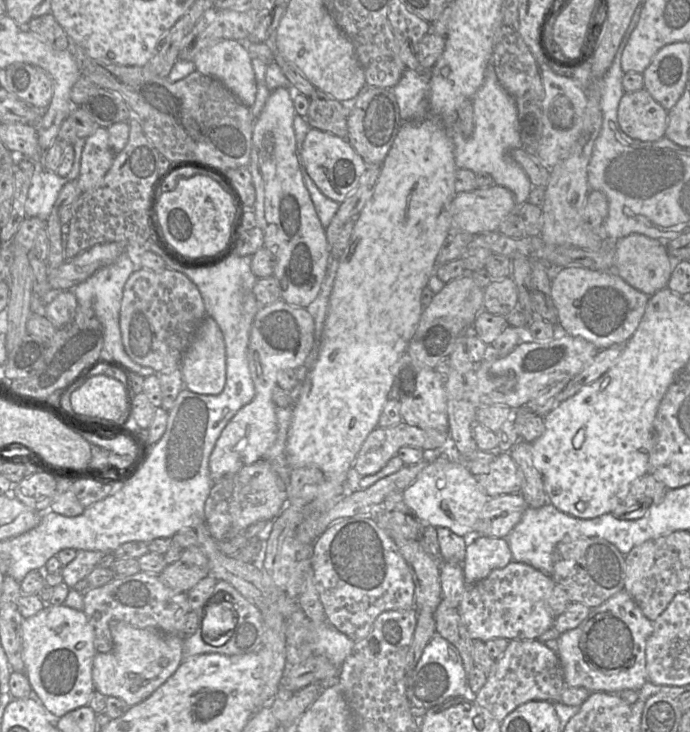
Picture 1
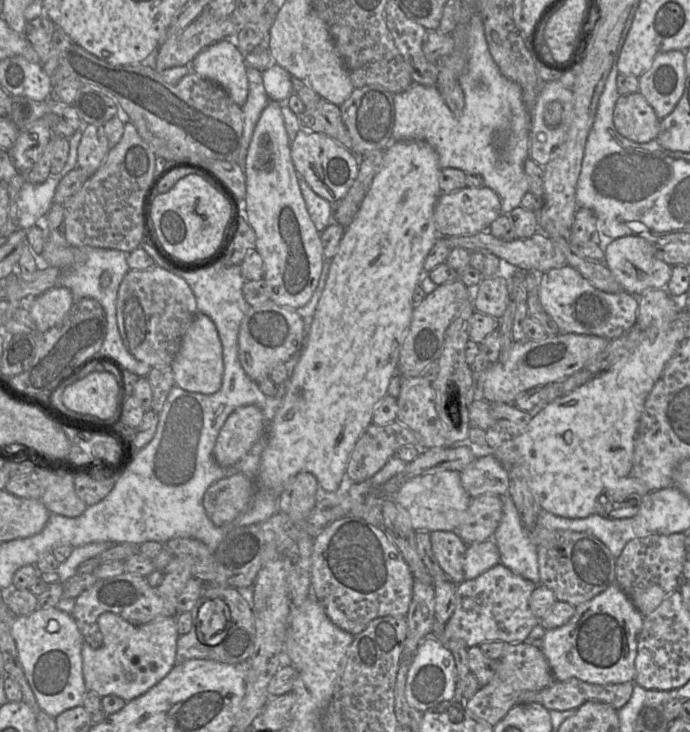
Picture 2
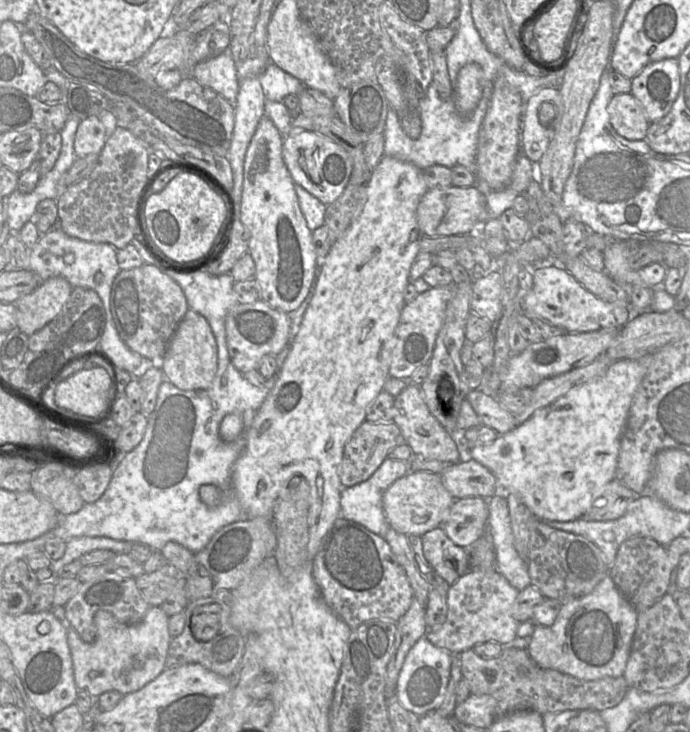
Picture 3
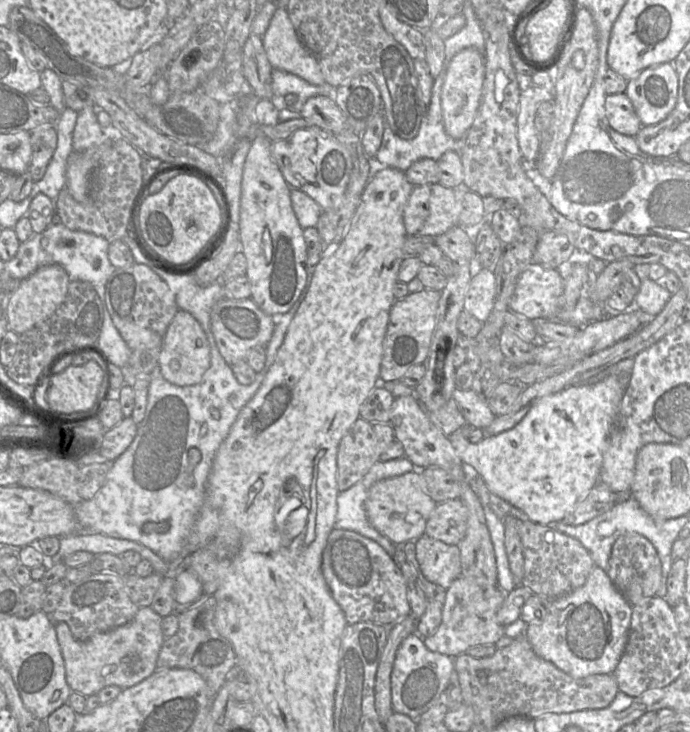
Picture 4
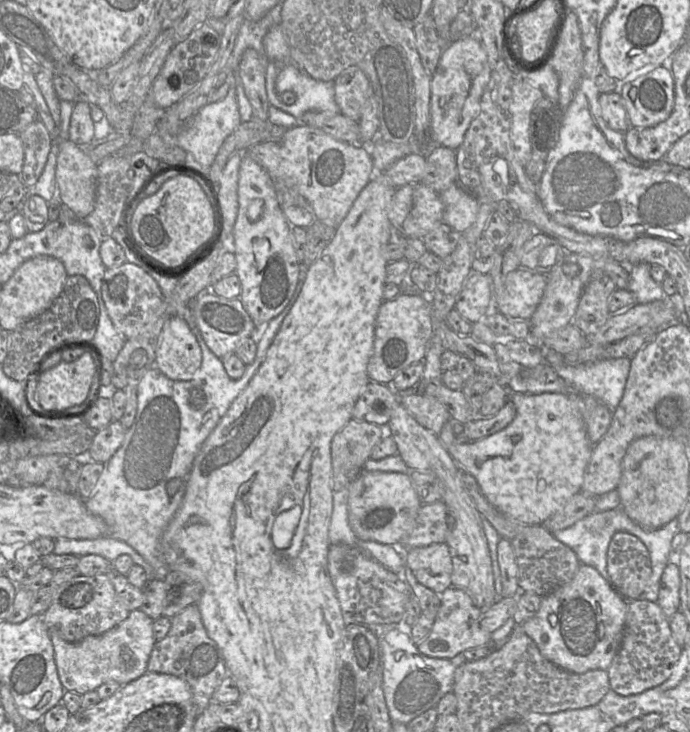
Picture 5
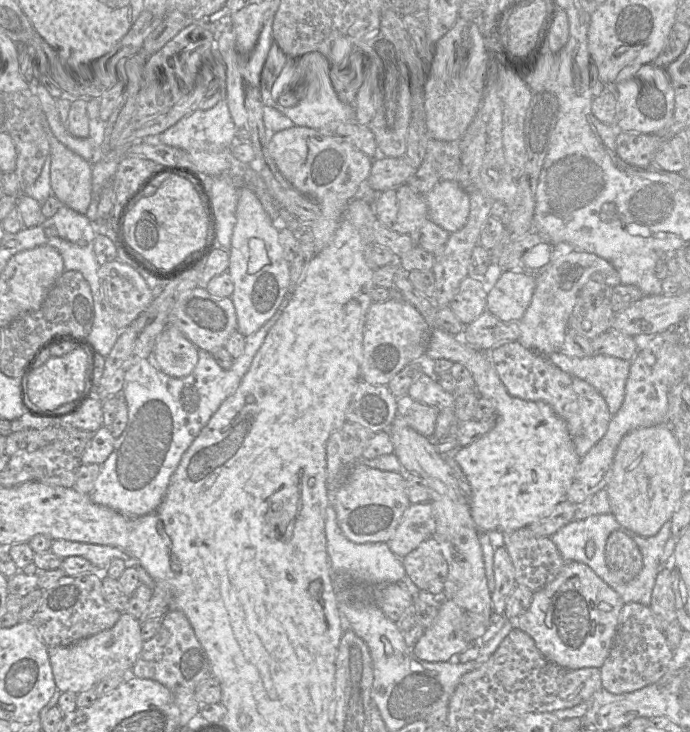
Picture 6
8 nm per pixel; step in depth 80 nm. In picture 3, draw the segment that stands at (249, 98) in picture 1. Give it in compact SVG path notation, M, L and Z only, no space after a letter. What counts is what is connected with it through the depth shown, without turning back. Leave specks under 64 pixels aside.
M228 51L196 64L192 77L200 84L215 90L232 105L235 104L239 80L236 64Z

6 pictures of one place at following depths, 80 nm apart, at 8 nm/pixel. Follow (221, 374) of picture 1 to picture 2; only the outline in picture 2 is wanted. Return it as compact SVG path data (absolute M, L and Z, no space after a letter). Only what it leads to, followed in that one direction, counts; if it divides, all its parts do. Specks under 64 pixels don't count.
M200 312L196 314L181 338L170 367L176 385L186 391L213 394L221 388L224 374L222 343L216 325L209 316Z

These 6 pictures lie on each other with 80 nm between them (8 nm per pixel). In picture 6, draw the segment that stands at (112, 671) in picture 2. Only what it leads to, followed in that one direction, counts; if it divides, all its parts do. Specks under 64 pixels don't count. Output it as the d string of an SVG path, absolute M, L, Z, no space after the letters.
M122 613L115 625L69 646L48 649L57 690L80 693L95 688L110 674L128 674L143 647L141 623L130 614Z

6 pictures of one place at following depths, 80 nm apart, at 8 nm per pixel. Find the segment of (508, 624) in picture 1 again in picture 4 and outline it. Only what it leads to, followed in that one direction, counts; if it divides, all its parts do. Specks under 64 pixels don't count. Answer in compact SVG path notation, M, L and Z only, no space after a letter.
M458 577L446 589L441 624L433 635L424 639L425 646L430 651L455 659L474 646L495 644L505 635L504 627L498 623L496 614L507 593L498 586L481 586L473 578Z

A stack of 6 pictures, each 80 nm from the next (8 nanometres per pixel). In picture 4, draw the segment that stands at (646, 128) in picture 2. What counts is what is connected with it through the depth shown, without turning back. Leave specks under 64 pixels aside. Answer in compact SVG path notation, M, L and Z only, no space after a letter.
M625 93L607 94L605 112L610 126L620 134L634 137L642 127L633 104Z

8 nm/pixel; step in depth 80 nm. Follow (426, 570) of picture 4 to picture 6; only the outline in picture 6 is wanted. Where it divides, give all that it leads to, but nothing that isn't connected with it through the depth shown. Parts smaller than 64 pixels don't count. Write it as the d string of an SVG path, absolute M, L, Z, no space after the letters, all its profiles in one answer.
M429 538L403 557L406 575L421 590L442 594L449 567L438 542Z

